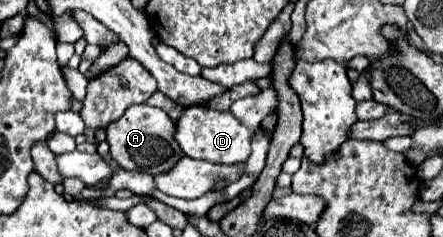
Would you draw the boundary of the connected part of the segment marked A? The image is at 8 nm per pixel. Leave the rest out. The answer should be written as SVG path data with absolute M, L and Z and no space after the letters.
M129 105L121 119L113 121L107 127L107 141L111 145L113 161L127 171L141 171L149 175L169 171L181 157L181 149L177 149L177 141L173 141L173 121L165 111L149 105Z

